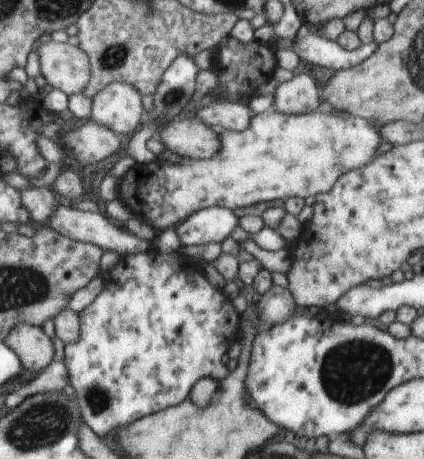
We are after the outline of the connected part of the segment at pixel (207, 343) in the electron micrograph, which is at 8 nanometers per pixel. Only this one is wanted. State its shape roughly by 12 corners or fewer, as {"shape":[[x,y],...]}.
{"shape":[[121,259],[64,347],[103,439],[230,374],[195,260]]}

